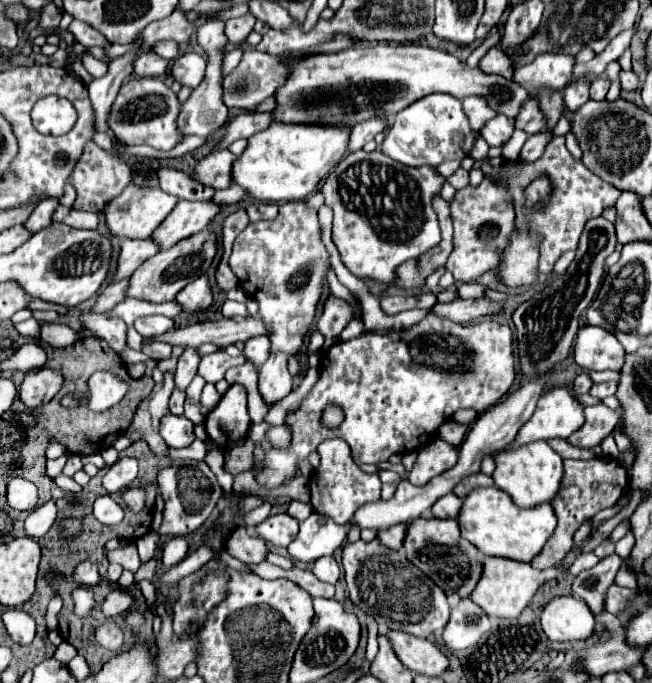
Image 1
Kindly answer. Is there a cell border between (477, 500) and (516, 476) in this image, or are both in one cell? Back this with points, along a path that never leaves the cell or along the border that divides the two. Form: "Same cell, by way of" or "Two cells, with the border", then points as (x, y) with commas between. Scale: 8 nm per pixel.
Two cells, with the border (495, 486), (511, 495), (514, 503), (524, 509), (535, 509), (541, 504), (551, 503)

